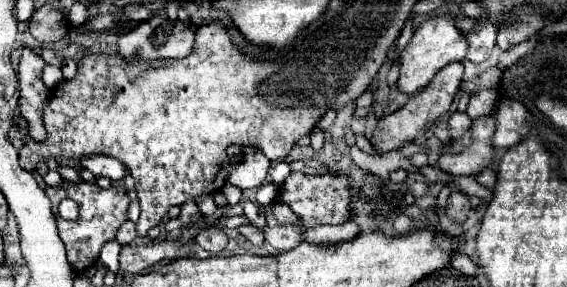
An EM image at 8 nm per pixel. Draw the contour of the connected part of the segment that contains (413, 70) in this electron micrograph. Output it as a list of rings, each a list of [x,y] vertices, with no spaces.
[[[436,17],[436,19],[424,21],[416,29],[416,33],[410,39],[410,43],[406,45],[406,49],[400,53],[398,91],[416,93],[416,91],[424,89],[442,67],[446,67],[448,63],[454,63],[454,61],[462,61],[466,55],[466,49],[468,49],[468,39],[456,29],[452,17]]]

